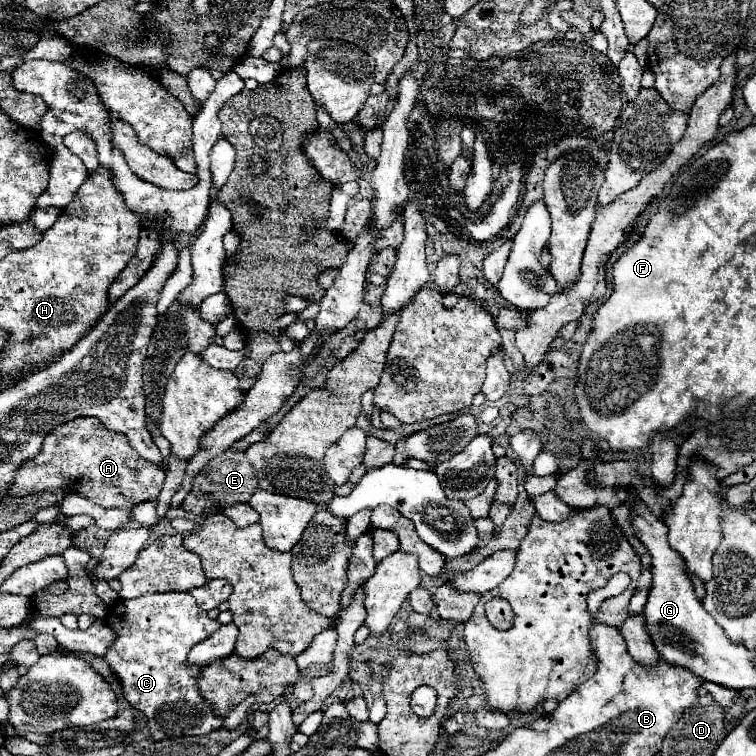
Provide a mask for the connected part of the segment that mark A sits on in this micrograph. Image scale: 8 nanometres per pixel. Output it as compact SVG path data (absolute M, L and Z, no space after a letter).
M77 417L67 425L59 425L45 437L41 453L19 467L15 483L11 485L11 497L25 497L31 493L63 489L75 493L101 507L131 509L133 505L157 497L165 481L165 471L145 461L129 445L127 437L109 431L95 417Z

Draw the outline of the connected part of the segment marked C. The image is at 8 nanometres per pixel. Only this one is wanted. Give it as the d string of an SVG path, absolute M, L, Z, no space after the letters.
M151 593L137 599L117 599L109 607L105 621L117 633L105 657L121 679L125 699L147 715L155 741L207 735L221 727L223 717L199 695L197 677L201 675L201 665L187 665L189 649L211 635L219 627L219 621L209 619L191 593Z

